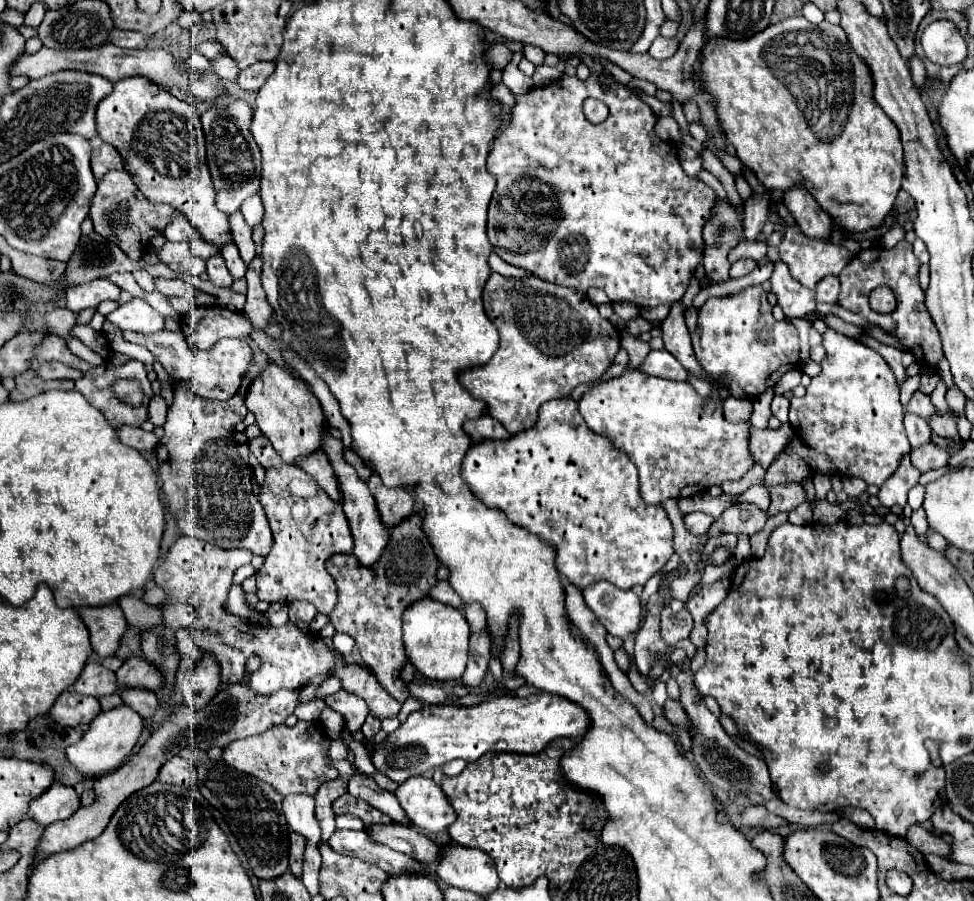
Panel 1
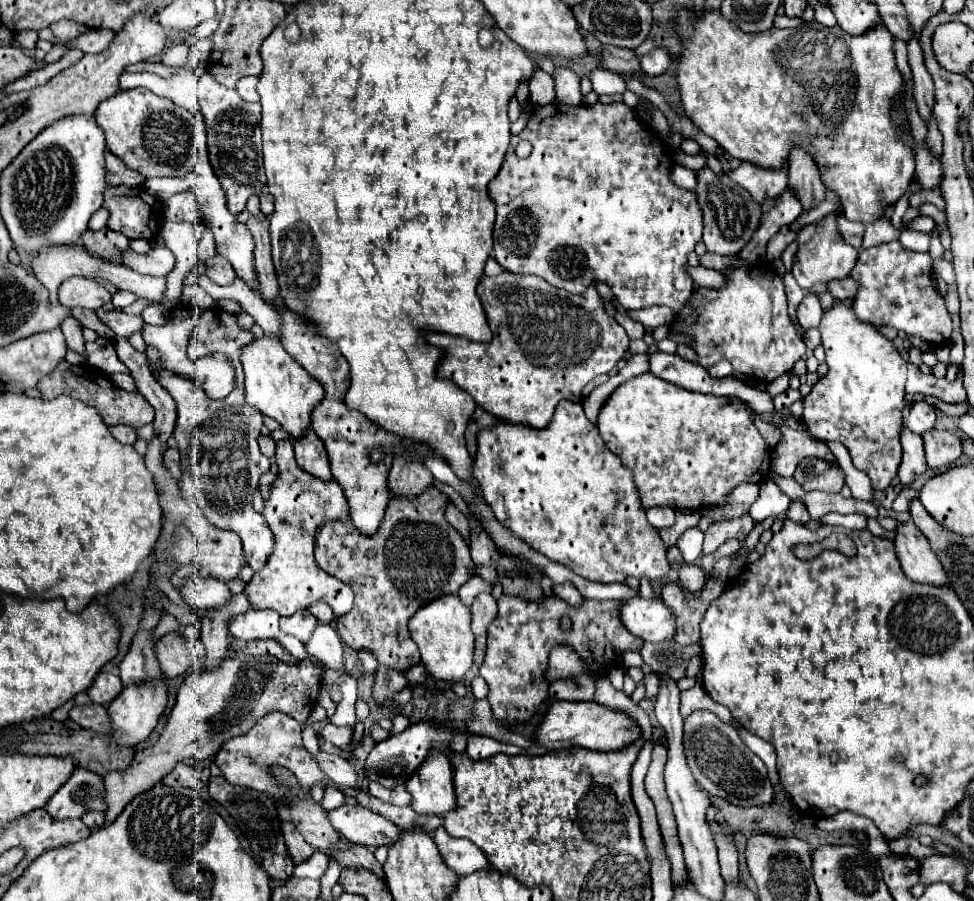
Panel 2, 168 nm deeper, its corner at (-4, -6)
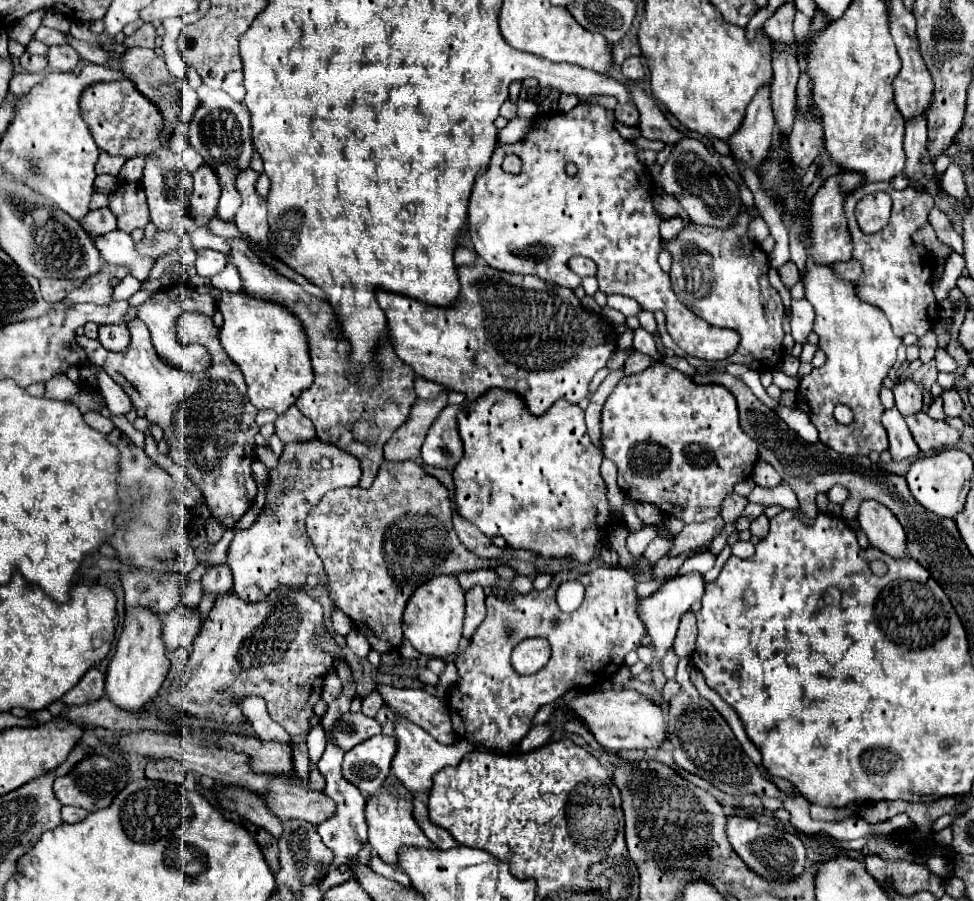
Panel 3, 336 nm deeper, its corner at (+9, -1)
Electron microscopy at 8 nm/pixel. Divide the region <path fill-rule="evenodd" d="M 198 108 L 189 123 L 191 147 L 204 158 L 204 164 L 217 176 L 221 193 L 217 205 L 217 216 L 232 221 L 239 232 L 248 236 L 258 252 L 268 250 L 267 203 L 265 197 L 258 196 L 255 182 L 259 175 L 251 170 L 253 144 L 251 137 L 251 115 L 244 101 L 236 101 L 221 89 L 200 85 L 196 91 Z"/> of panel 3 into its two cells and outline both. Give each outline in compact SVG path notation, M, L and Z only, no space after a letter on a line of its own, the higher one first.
M200 85L196 91L199 98L198 108L189 123L191 147L204 158L204 164L217 176L221 193L217 205L217 216L222 220L232 221L237 208L241 206L241 197L236 189L236 179L251 168L253 153L251 137L251 115L244 101L236 101L221 89L212 89Z
M248 168L236 179L241 206L233 216L233 223L236 224L239 232L248 236L256 244L258 252L266 252L268 250L267 203L265 203L265 197L258 196L255 190L255 182L258 178L259 175Z

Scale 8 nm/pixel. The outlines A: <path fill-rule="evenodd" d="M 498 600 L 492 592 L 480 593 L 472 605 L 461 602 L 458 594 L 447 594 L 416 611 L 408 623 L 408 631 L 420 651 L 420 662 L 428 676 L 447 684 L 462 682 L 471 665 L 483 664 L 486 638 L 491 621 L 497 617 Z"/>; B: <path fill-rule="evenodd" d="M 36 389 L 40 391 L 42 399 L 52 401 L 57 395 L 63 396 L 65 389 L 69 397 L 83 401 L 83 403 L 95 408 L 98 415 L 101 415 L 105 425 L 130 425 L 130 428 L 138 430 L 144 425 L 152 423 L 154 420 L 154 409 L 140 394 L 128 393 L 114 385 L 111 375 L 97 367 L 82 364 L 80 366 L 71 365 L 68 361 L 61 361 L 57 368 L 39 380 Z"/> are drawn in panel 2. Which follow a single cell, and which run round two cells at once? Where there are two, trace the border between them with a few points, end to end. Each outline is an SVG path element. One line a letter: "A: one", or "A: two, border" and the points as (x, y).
A: two, border (470, 606), (470, 630), (473, 636), (474, 661)
B: one

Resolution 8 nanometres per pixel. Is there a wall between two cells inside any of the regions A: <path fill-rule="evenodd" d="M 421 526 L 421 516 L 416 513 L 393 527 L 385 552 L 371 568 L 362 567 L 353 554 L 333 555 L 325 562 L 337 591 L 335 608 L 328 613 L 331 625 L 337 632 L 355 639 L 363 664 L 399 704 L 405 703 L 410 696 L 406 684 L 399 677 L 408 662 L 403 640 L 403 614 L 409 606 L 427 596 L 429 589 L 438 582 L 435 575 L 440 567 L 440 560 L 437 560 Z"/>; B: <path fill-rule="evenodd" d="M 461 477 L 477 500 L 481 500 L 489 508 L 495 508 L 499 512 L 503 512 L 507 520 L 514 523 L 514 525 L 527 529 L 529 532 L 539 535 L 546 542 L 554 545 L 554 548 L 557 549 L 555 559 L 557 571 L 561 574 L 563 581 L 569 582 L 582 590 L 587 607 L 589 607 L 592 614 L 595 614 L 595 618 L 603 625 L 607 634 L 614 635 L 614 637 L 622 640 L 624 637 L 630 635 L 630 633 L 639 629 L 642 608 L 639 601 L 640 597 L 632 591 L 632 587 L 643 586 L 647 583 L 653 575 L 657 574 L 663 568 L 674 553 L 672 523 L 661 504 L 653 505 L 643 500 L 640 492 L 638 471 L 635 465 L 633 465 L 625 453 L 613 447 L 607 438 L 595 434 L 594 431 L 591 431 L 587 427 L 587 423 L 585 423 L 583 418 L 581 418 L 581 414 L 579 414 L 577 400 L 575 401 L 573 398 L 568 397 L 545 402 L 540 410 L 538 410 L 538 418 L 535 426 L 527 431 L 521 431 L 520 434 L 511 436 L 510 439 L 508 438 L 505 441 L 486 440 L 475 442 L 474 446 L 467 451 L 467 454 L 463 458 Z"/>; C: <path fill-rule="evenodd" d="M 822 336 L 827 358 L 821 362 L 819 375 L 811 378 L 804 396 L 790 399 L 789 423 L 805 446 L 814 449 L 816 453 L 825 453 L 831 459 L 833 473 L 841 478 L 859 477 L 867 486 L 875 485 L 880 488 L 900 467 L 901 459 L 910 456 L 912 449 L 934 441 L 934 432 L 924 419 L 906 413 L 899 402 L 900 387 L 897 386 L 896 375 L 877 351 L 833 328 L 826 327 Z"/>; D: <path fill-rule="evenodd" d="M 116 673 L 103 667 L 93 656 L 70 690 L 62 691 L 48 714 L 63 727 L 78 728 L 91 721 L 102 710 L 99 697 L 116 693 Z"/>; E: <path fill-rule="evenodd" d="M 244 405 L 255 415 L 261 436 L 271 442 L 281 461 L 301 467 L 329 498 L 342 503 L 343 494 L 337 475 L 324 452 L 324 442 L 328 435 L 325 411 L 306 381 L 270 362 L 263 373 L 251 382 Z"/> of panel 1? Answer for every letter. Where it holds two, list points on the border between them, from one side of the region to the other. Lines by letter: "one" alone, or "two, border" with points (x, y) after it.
A: one
B: two, border (581, 589), (590, 582), (601, 579), (608, 580), (619, 588), (631, 590)
C: two, border (906, 413), (903, 416), (903, 425), (907, 440), (912, 448)
D: two, border (71, 689), (84, 694), (97, 698)
E: two, border (323, 450), (317, 450), (311, 454), (299, 457), (296, 463)

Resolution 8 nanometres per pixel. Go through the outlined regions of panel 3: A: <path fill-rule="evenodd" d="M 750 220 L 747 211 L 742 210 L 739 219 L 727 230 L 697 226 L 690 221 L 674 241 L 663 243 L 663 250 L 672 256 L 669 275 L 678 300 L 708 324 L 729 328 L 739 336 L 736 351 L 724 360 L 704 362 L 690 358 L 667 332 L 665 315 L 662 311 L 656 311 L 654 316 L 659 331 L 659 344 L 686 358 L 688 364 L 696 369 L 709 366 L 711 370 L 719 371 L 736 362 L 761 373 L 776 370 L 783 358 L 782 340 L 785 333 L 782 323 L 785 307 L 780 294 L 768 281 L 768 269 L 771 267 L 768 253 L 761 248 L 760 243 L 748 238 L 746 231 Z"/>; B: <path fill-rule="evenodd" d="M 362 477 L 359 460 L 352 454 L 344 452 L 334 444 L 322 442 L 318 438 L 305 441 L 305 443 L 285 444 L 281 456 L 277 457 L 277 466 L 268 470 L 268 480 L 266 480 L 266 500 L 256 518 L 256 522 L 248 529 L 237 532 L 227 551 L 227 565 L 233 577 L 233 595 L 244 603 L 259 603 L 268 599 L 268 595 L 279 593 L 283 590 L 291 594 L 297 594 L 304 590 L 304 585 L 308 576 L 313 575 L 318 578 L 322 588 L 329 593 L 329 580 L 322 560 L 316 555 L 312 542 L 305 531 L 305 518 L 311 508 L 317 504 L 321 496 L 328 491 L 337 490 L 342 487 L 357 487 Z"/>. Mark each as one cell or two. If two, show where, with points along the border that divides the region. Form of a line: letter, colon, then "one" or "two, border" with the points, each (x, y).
A: one
B: one

